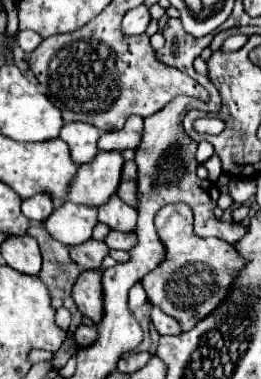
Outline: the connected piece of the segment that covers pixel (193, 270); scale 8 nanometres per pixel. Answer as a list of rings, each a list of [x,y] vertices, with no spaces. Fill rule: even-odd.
[[[165,205],[155,217],[155,227],[165,247],[165,261],[147,273],[139,283],[143,285],[151,305],[175,317],[181,329],[189,331],[201,317],[205,317],[205,313],[211,313],[221,303],[221,295],[225,297],[229,291],[233,273],[237,273],[245,261],[241,261],[241,255],[231,243],[221,239],[201,239],[195,235],[193,213],[189,205]]]

